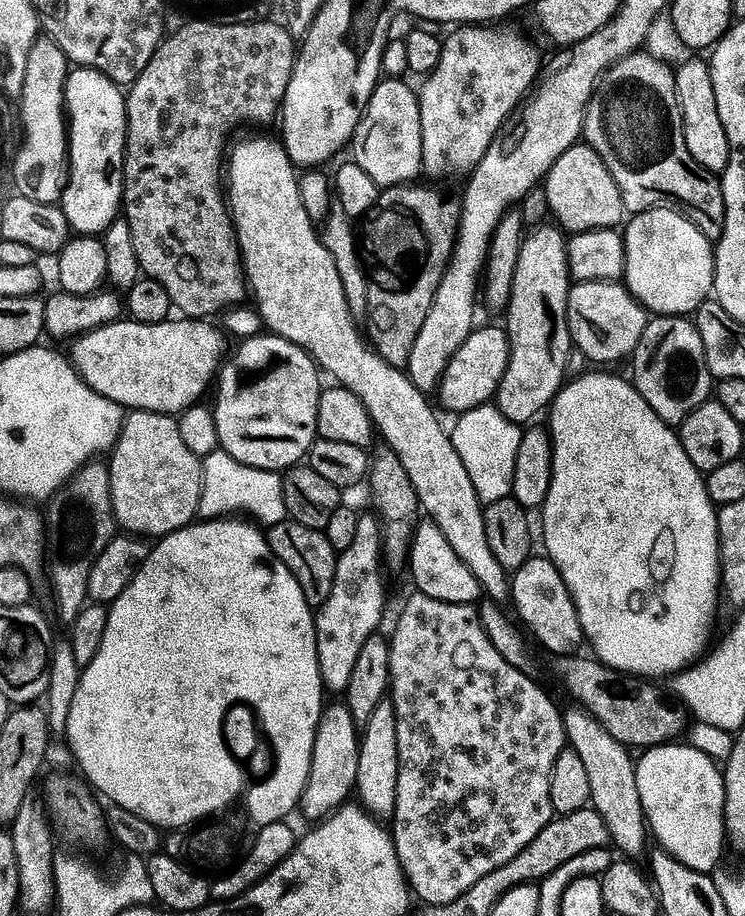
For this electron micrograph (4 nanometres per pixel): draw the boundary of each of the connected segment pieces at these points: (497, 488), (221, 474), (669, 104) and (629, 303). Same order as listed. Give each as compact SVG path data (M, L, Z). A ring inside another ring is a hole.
M491 403L463 413L457 420L460 421L457 422L456 429L451 429L450 432L452 445L456 447L456 452L470 474L470 482L474 482L478 498L485 505L509 499L513 481L518 475L516 459L522 456L521 425L513 424L499 407Z
M215 451L208 457L205 455L202 460L204 481L200 499L200 516L205 521L210 521L232 518L237 514L244 514L240 512L249 512L253 516L249 517L253 521L259 522L265 529L272 530L283 525L289 519L284 497L284 480L275 472L246 466L235 460L228 452Z
M648 50L633 52L612 65L597 87L596 95L588 103L588 115L584 118L583 139L604 160L608 172L625 200L629 213L649 212L659 208L675 208L687 214L705 230L719 229L724 223L726 202L721 181L690 154L686 146L684 119L680 98L676 89L677 73L668 64L663 64Z
M585 280L573 283L568 292L568 325L572 335L572 343L575 351L580 352L588 360L593 360L596 366L612 366L615 360L624 360L640 344L640 339L647 330L649 313L644 311L643 306L636 301L631 292L623 283L610 280Z

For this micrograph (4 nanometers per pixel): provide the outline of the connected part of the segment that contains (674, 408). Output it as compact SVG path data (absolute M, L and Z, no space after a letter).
M680 320L669 324L672 325L668 333L661 338L652 357L637 366L634 383L636 391L648 403L650 410L654 410L654 414L658 414L658 418L662 418L662 422L666 422L669 428L676 430L699 407L713 399L714 381L706 362L702 334L696 329L695 323Z

